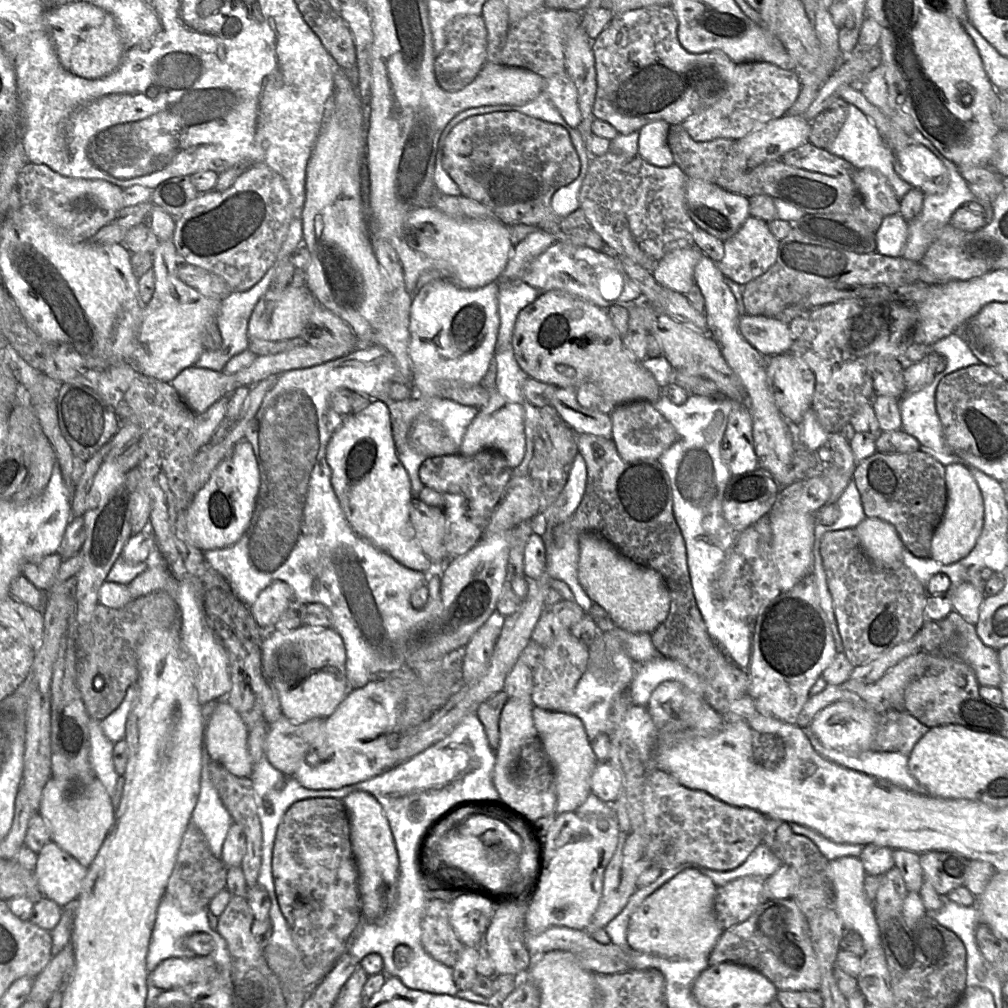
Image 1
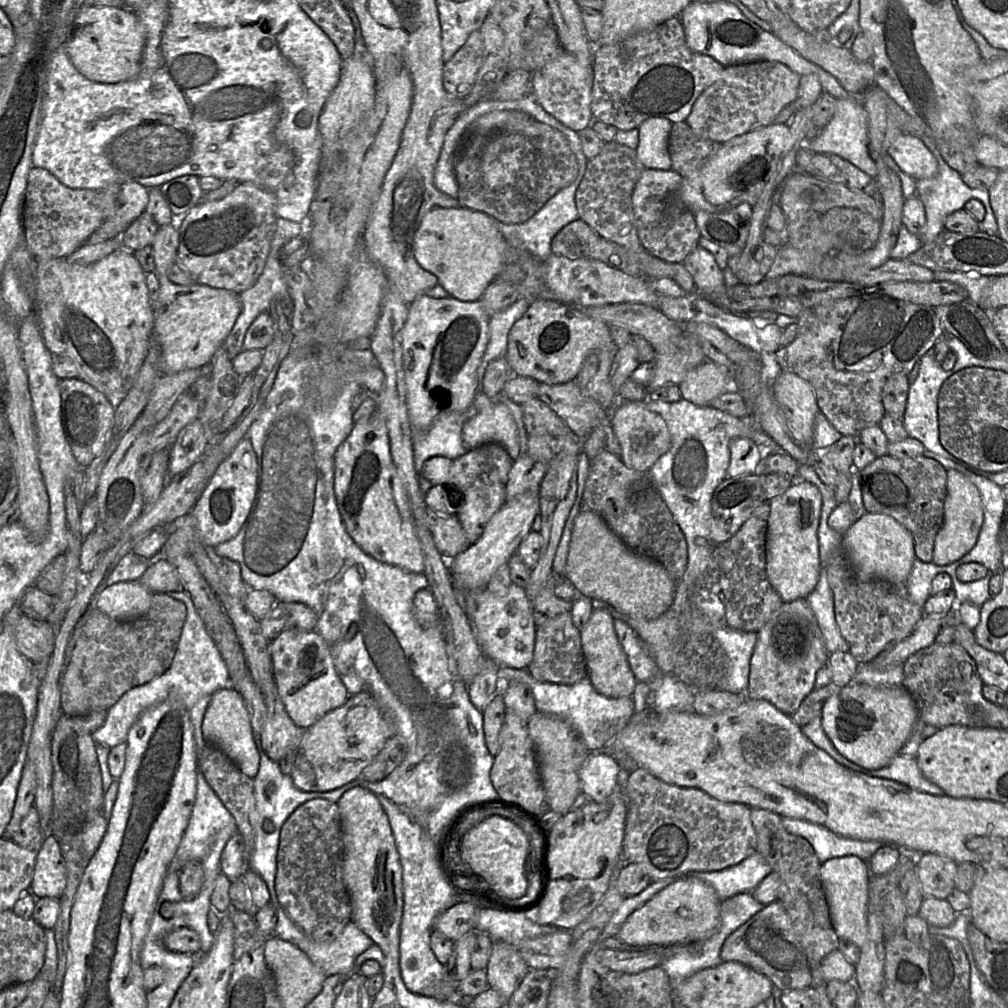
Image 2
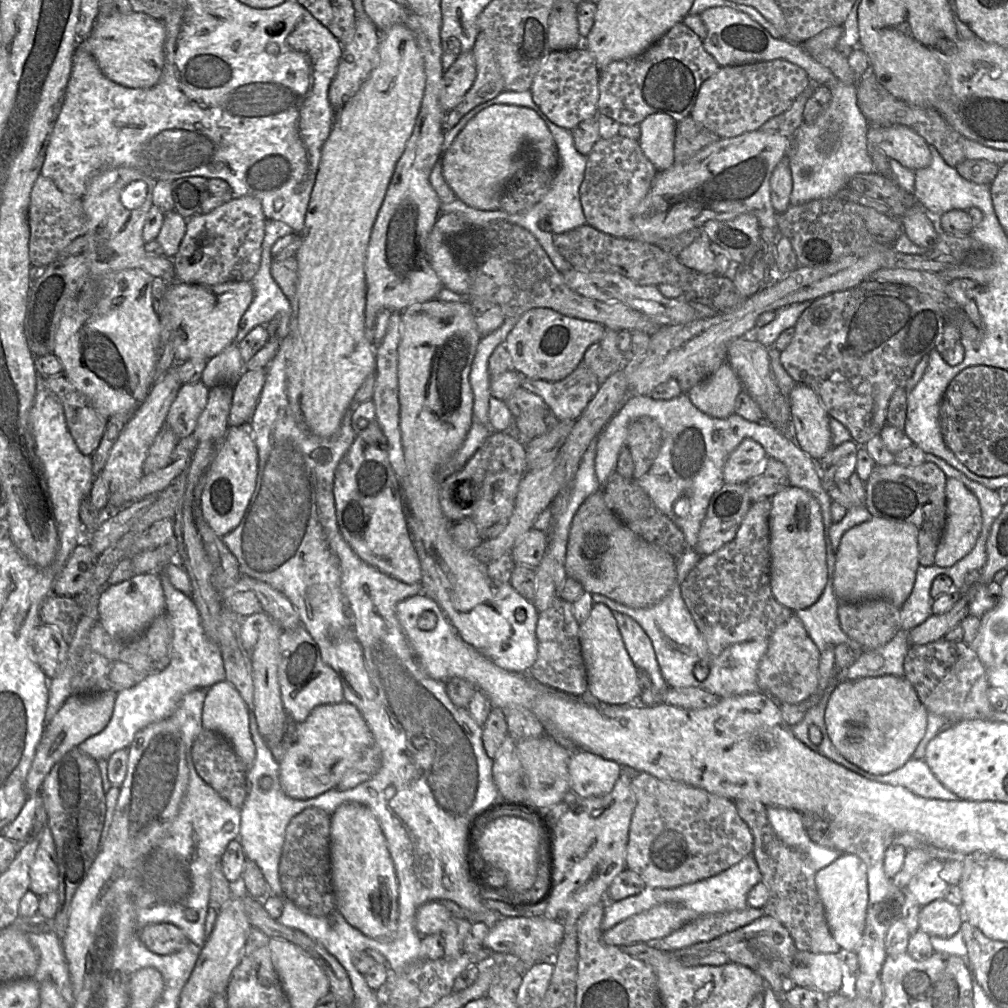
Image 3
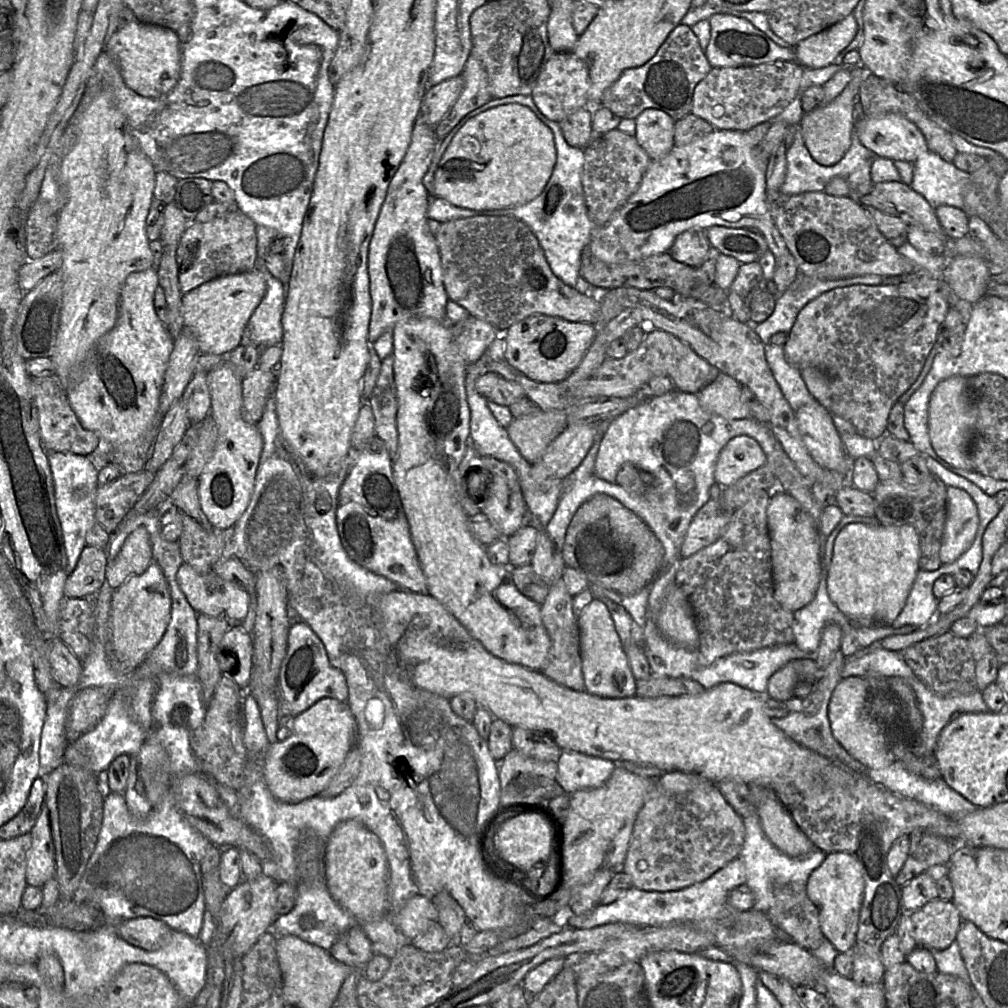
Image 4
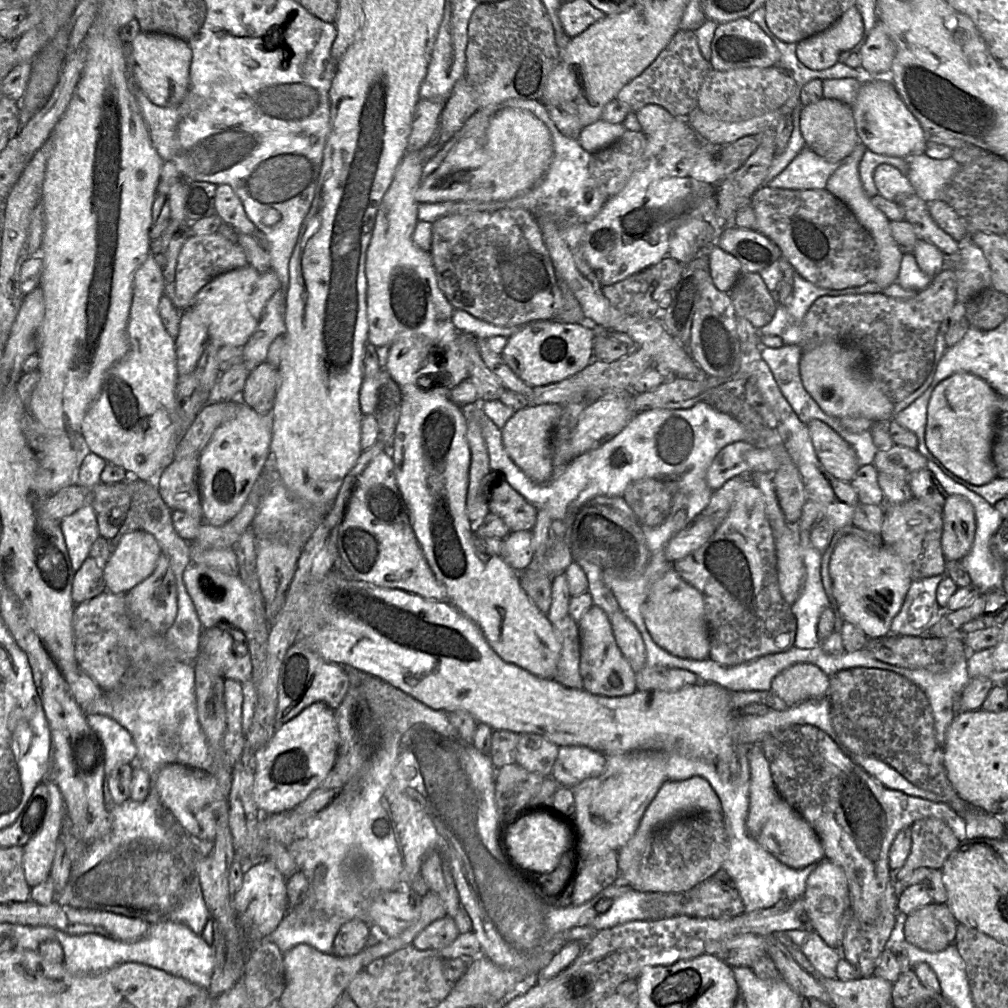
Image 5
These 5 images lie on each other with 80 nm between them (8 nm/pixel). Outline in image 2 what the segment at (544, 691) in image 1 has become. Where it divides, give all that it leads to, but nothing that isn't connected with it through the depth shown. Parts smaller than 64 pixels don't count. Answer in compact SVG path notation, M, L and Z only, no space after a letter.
M570 612L537 626L534 656L526 670L539 682L558 685L572 685L587 676L580 631L573 624Z

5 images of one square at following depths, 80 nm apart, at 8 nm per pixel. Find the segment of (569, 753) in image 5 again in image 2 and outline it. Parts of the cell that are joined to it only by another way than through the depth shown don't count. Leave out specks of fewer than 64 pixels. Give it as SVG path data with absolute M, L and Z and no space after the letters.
M607 750L591 752L580 770L581 791L593 801L603 802L617 788L619 763Z

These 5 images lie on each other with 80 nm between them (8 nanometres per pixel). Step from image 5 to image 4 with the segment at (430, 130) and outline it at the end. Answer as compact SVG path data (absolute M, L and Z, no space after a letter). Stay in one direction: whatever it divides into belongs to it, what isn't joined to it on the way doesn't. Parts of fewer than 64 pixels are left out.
M460 74L428 87L421 101L418 118L435 128L458 99L463 85Z

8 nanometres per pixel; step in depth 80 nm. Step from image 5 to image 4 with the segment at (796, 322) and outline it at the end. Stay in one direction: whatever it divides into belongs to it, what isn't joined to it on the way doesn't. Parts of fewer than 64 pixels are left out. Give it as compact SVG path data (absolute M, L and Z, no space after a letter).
M820 281L807 289L787 289L776 297L776 307L773 314L763 323L753 326L753 330L764 344L779 332L789 333L801 310L810 302L828 292L826 287L831 283Z

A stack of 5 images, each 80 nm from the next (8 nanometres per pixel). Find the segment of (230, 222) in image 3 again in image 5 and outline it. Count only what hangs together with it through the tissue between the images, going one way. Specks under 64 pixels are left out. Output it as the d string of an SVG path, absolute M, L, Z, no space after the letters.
M219 233L191 236L184 243L176 266L174 306L185 311L193 306L198 292L212 279L226 272L249 265L243 248Z

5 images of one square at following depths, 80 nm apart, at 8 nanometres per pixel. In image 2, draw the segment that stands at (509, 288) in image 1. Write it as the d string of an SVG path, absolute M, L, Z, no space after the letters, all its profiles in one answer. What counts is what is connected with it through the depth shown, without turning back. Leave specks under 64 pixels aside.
M520 298L506 309L497 312L491 317L488 345L477 369L477 378L479 381L478 391L488 363L506 356L509 332L515 322L523 316L530 305L530 301Z

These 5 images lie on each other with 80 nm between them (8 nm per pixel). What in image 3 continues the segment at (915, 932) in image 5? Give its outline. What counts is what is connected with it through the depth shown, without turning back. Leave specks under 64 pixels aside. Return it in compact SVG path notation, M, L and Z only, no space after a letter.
M944 898L922 906L918 915L919 929L929 936L951 937L961 927L964 917L961 908Z

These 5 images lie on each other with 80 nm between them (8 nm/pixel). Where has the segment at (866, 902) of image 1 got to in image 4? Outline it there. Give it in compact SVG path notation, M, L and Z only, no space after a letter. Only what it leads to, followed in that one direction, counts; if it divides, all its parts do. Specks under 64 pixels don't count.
M847 852L827 854L821 865L810 874L806 883L806 893L819 911L820 928L825 938L839 953L850 953L856 944L864 893L860 862Z

